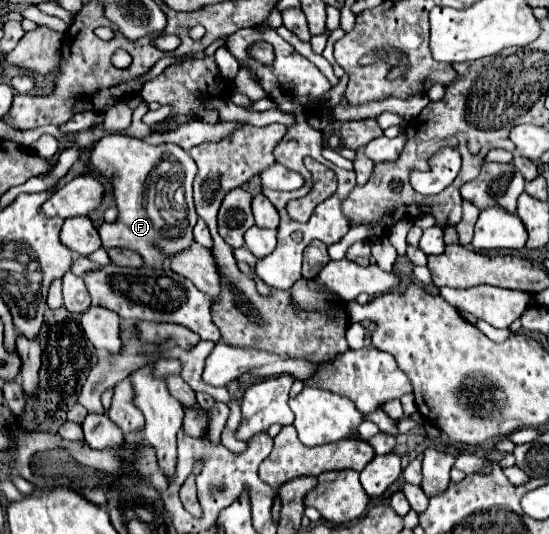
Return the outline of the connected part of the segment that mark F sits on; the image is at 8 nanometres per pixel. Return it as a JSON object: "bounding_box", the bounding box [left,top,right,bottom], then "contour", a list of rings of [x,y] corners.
{"bounding_box":[90,135,198,265],"contour":[[[108,135],[94,145],[90,163],[112,185],[120,211],[114,223],[102,223],[98,229],[104,249],[132,249],[142,255],[146,265],[162,265],[172,253],[194,241],[192,227],[198,217],[192,201],[192,179],[196,163],[184,149],[178,145],[154,147],[142,139]]]}

